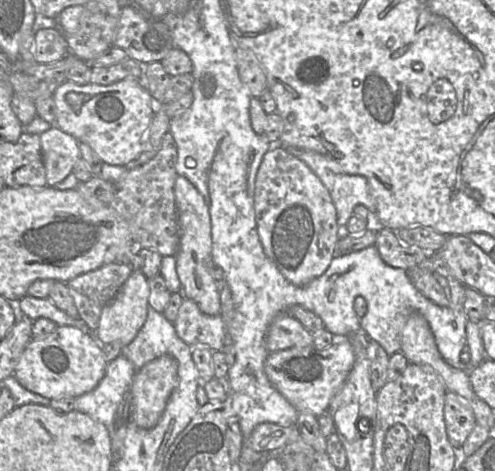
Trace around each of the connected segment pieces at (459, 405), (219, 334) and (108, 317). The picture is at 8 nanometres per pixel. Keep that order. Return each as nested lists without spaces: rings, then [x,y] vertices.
[[[447,391],[444,419],[451,446],[460,448],[476,425],[476,418],[468,404],[455,392]]]
[[[184,298],[174,326],[178,336],[190,347],[209,347],[223,351],[229,335],[220,314],[204,314],[198,305]]]
[[[133,271],[115,298],[107,304],[95,332],[98,342],[129,345],[143,327],[148,313],[150,288],[142,271]]]

